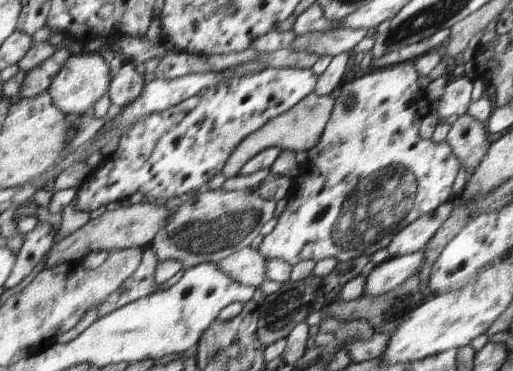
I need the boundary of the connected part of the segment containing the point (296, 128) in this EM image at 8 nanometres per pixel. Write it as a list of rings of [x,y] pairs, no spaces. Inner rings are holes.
[[[314,92],[308,94],[303,100],[300,100],[293,106],[293,108],[268,120],[261,128],[258,128],[243,139],[236,146],[236,149],[233,150],[233,154],[227,159],[226,166],[223,167],[221,174],[226,178],[235,176],[248,160],[251,160],[259,151],[265,150],[270,146],[280,146],[284,150],[295,151],[308,151],[310,148],[313,148],[317,144],[319,137],[322,136],[334,104],[335,99],[331,98],[329,94],[324,94],[323,96],[319,96]]]

